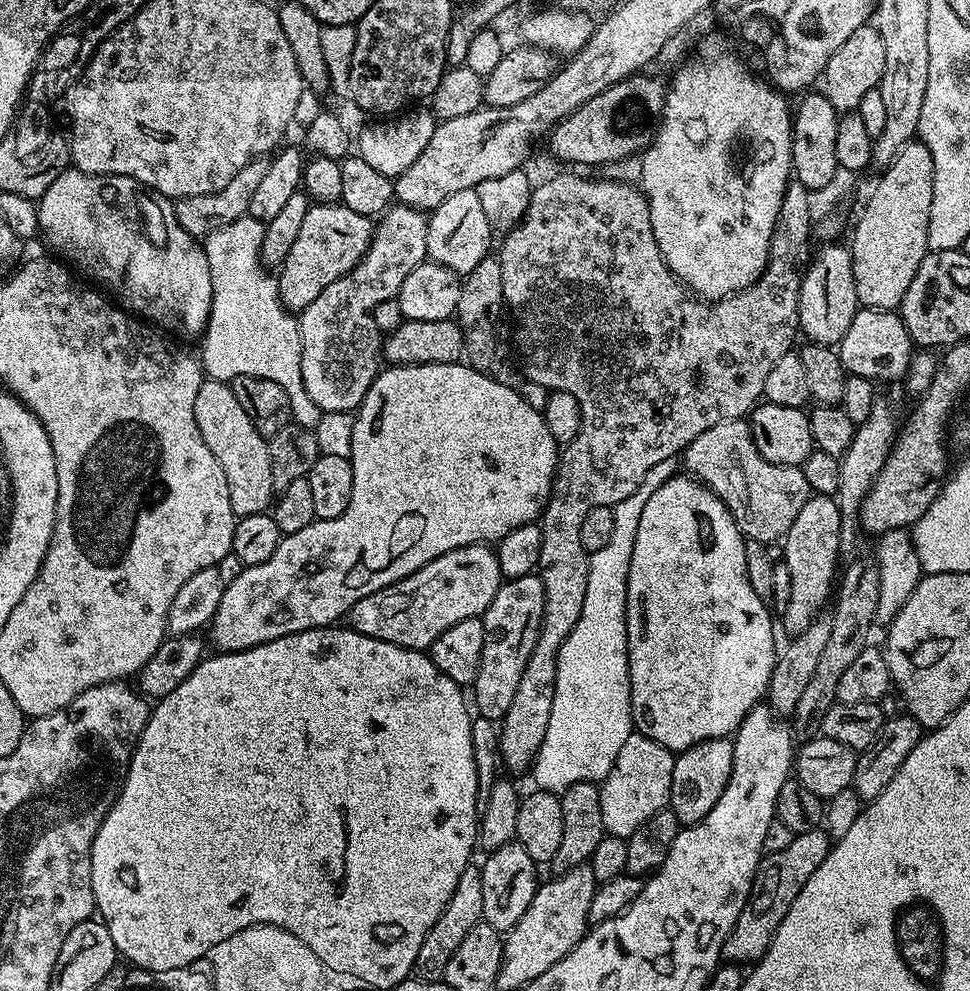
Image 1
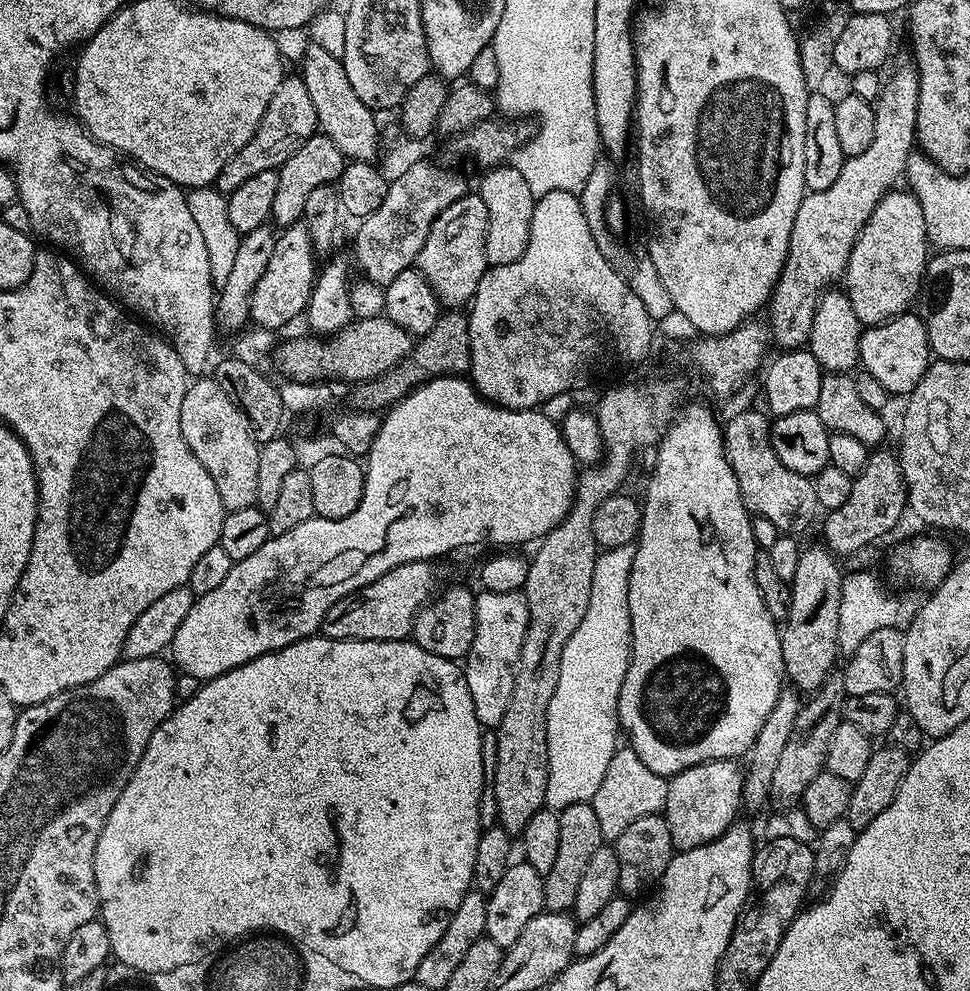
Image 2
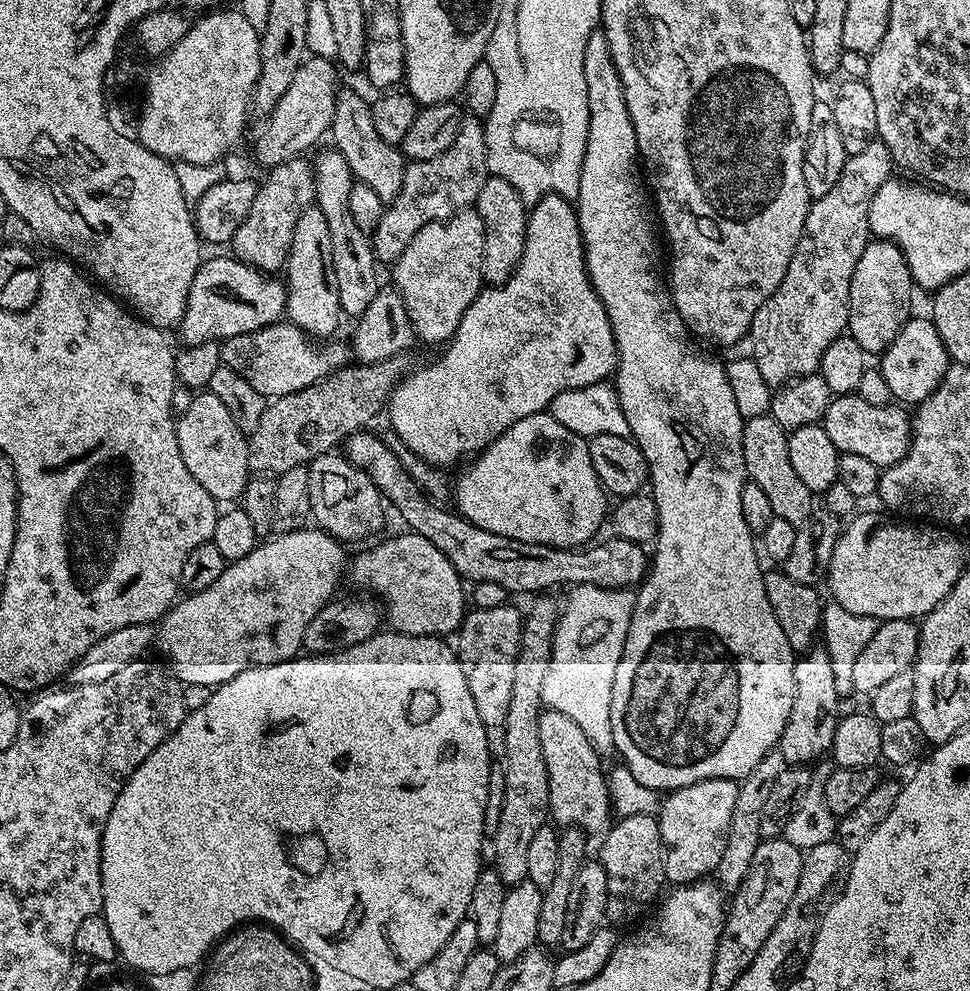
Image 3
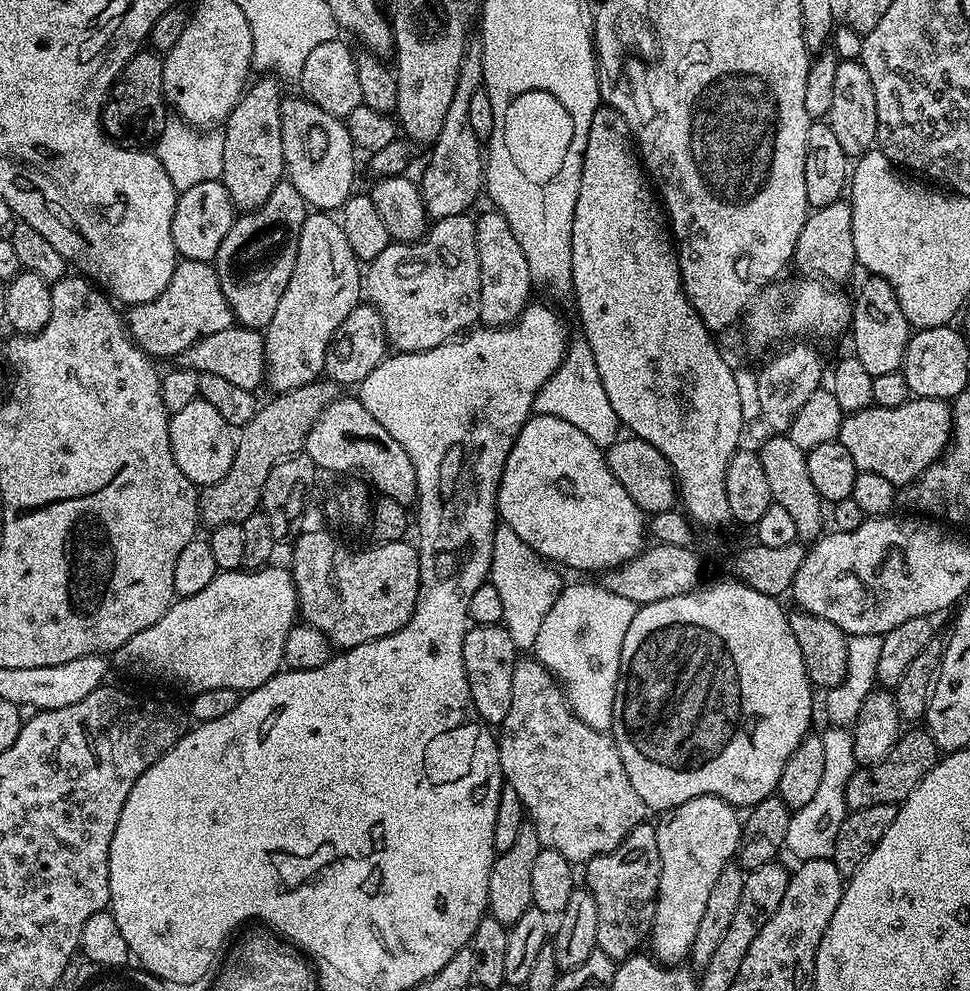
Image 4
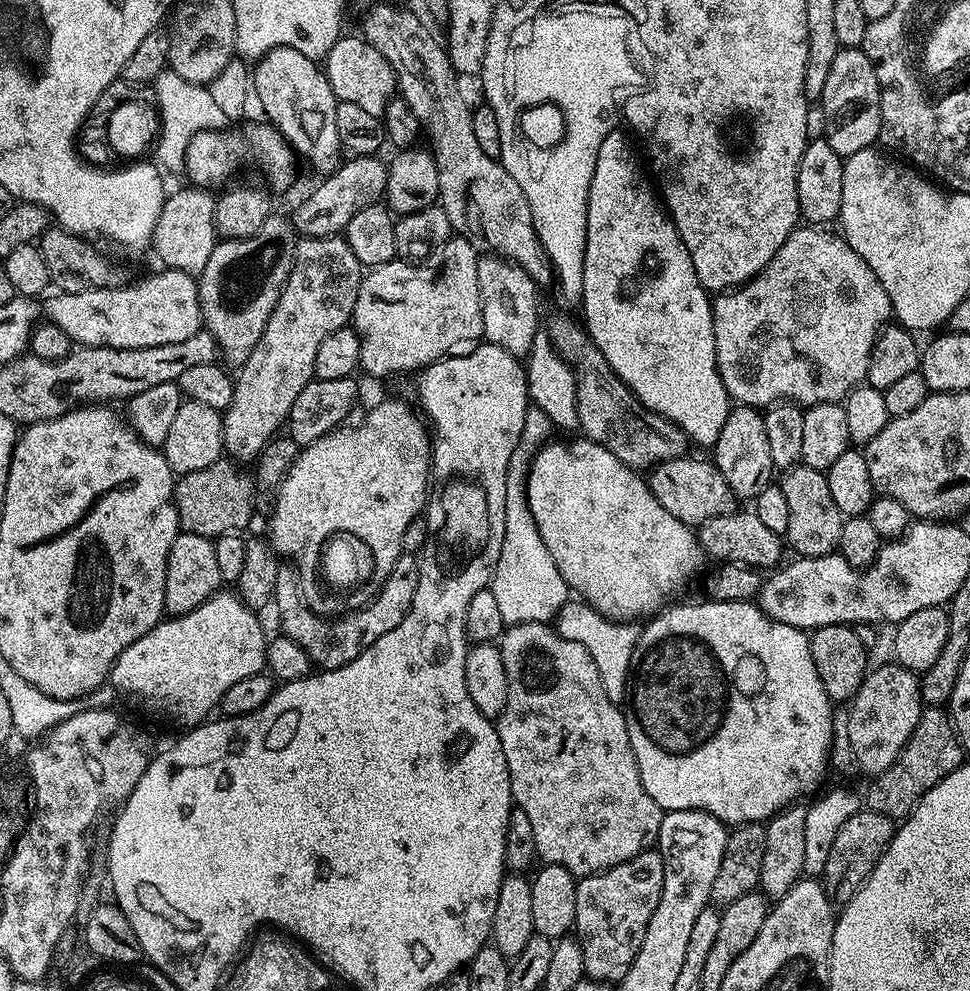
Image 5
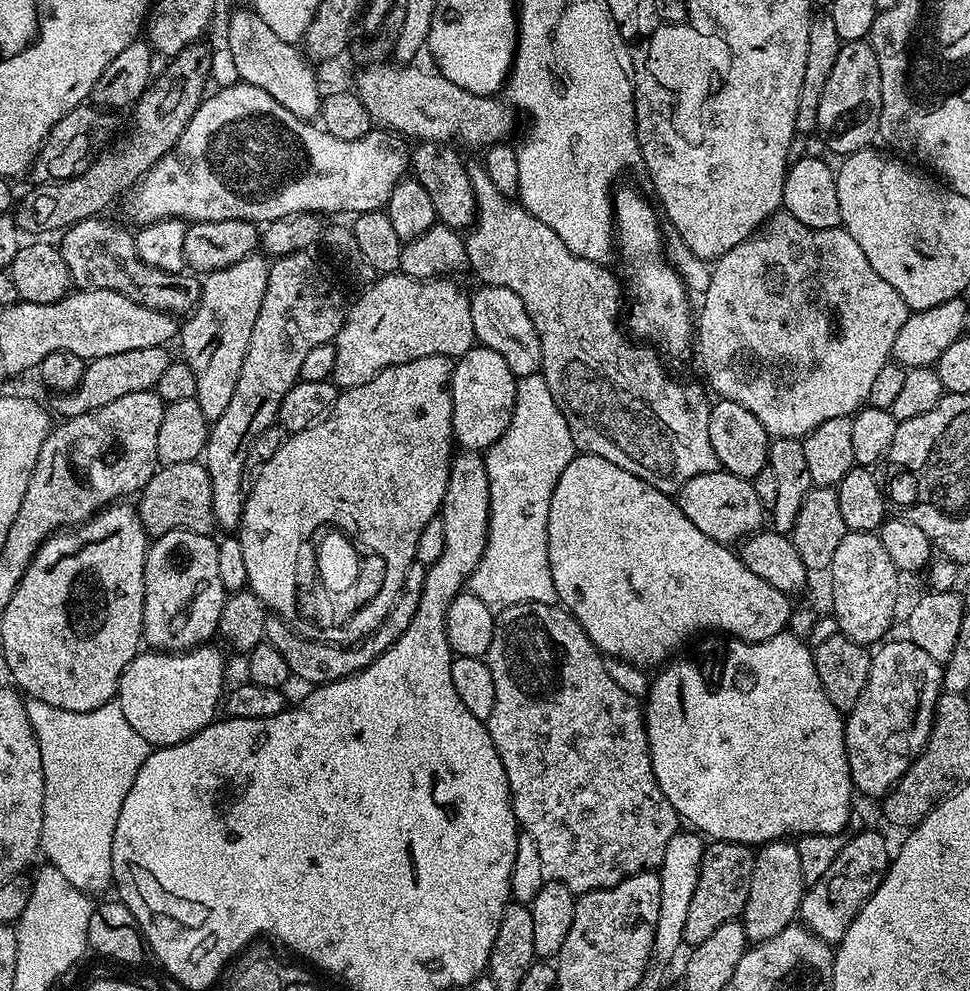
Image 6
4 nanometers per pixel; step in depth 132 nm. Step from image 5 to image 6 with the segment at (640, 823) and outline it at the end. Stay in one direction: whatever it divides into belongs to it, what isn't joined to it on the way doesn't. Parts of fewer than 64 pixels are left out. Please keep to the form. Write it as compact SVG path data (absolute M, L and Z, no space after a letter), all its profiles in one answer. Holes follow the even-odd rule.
M526 602L499 609L494 642L490 642L486 659L490 666L490 674L494 674L494 710L490 710L490 718L486 721L488 733L494 742L494 750L498 750L498 758L502 758L502 766L506 770L516 823L538 846L545 877L562 882L562 886L566 886L573 894L579 894L618 886L618 882L634 874L659 869L662 858L666 854L666 844L674 838L676 832L681 831L682 821L674 806L670 806L666 794L662 794L654 778L641 701L637 697L626 694L626 690L622 690L622 686L618 686L618 682L610 678L605 657L600 649L590 642L590 638L582 630L579 622L573 618L571 612L559 603L543 604L542 602Z

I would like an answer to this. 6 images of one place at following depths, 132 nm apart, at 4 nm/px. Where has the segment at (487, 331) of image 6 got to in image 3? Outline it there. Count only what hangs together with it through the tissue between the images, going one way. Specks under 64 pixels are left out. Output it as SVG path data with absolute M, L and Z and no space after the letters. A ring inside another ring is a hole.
M489 175L488 181L478 190L478 198L474 205L476 212L482 218L484 241L482 242L482 274L484 284L504 284L512 277L520 264L522 250L526 246L528 233L528 214L524 199L506 182L506 178Z

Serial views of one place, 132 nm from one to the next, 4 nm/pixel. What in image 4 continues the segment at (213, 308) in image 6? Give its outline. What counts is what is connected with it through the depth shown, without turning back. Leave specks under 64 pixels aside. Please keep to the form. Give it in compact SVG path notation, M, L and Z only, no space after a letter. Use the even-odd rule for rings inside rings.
M282 182L274 186L274 194L252 212L237 215L232 221L218 254L214 267L222 294L232 307L235 323L242 328L263 330L267 328L286 285L294 274L294 262L298 258L298 238L302 234L302 222L310 211L302 194L294 186Z

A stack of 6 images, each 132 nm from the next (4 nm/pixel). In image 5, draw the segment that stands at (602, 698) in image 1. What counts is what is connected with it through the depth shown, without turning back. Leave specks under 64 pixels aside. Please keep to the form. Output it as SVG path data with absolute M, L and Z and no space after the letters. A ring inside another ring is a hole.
M569 602L560 609L554 621L554 627L558 635L562 638L570 638L570 642L578 642L590 650L590 658L594 658L594 666L598 668L598 674L602 680L602 686L606 694L612 700L623 701L628 687L628 667L630 658L634 654L634 646L638 635L638 628L635 623L611 620L609 616L603 616L598 610L594 610L590 605L583 602Z

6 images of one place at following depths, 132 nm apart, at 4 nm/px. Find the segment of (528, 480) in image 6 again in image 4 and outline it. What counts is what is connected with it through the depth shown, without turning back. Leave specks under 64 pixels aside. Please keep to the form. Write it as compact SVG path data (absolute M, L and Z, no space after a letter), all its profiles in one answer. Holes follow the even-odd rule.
M501 523L494 534L492 551L492 571L490 583L502 597L502 614L504 629L510 634L517 650L535 649L538 629L542 627L542 618L550 614L550 606L560 597L562 581L549 561L534 551L510 526Z

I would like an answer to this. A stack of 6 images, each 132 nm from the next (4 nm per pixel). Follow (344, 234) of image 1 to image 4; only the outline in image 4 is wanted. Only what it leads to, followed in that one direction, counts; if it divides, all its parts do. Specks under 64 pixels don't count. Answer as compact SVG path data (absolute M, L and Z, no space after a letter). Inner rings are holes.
M181 259L166 290L162 290L162 294L150 302L131 305L126 312L126 323L136 345L147 356L176 358L182 350L194 346L198 338L206 338L206 334L218 334L233 327L234 317L232 307L222 294L215 267L209 262Z

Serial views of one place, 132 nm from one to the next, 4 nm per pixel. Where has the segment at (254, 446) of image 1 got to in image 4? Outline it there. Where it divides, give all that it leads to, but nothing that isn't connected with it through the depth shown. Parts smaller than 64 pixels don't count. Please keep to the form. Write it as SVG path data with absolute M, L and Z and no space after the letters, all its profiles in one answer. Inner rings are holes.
M197 398L182 406L182 410L171 413L168 429L174 462L178 462L178 470L182 470L192 484L207 486L226 478L236 457L238 440L226 418L222 418L222 414L218 414L210 402Z

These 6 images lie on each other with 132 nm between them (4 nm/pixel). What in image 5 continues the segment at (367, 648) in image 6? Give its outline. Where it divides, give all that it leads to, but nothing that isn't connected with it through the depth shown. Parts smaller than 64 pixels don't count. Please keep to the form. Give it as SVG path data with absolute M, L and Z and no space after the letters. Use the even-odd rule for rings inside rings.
M402 554L396 559L394 570L380 587L380 593L371 602L359 608L356 612L345 612L339 618L320 616L308 607L304 593L300 590L300 578L292 566L282 566L278 570L278 578L274 586L272 604L276 608L276 616L280 619L279 631L289 636L312 659L317 669L337 668L346 666L346 662L354 662L362 650L374 646L382 634L394 630L402 618L410 610L414 602L414 590L418 590L418 574L420 561L415 555Z

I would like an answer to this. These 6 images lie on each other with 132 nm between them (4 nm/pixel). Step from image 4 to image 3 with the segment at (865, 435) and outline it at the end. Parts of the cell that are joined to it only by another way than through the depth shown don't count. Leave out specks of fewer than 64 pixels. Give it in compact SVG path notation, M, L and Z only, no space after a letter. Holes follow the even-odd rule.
M855 394L833 395L822 423L830 442L834 442L839 452L859 454L883 470L907 456L908 447L912 444L912 416L903 411L907 412L895 403L870 406L870 402Z

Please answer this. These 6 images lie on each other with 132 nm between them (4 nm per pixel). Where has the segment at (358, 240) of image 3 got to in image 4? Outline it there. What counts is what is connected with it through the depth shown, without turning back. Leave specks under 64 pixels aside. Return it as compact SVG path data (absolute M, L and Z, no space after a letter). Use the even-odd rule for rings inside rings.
M295 94L281 99L282 154L286 180L302 194L304 203L316 210L339 210L353 195L358 149L352 143L347 123L341 117L322 110L314 101Z

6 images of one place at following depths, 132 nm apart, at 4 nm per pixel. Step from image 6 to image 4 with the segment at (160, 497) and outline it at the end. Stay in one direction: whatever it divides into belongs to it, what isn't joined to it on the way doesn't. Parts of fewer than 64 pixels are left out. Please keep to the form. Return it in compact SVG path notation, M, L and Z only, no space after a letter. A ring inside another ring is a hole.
M321 378L306 386L273 395L269 404L261 403L252 421L239 429L236 457L226 478L207 485L199 493L201 521L213 529L227 524L243 524L246 518L250 518L250 514L257 512L262 498L262 486L266 486L270 470L274 470L278 462L304 450L310 426L314 426L322 410L326 410L328 403L337 399L337 396L337 385L327 378Z

